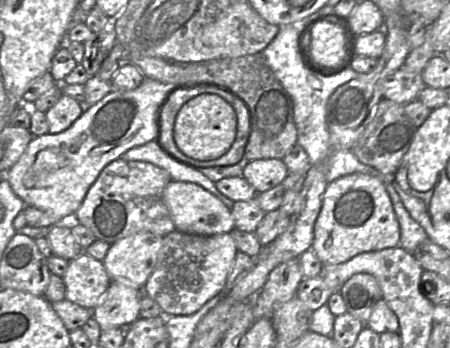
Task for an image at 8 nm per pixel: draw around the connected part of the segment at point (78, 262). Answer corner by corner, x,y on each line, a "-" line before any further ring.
84,251
69,261
62,279
65,284
65,300
89,310
101,302
112,283
103,262

